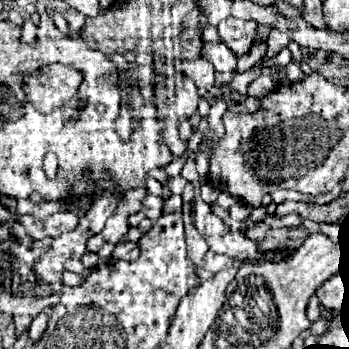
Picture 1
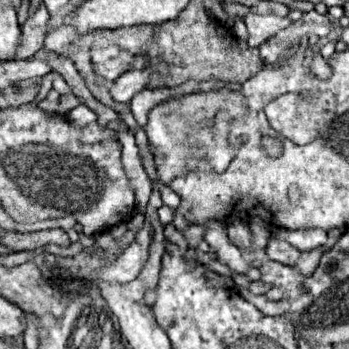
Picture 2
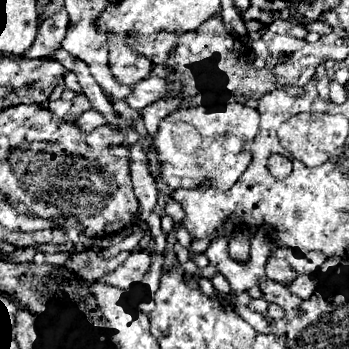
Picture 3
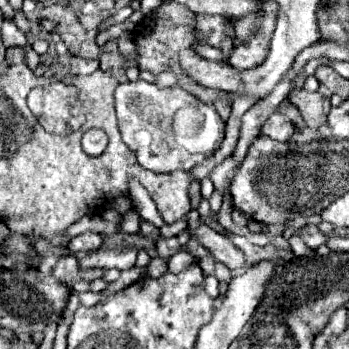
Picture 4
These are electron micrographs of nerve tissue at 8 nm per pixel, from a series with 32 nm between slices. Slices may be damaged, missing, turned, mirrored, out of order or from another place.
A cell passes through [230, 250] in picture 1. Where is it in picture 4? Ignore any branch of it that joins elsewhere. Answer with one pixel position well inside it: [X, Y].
[221, 249]

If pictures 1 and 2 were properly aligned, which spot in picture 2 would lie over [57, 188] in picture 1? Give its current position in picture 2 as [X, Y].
[287, 218]

